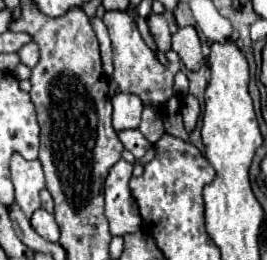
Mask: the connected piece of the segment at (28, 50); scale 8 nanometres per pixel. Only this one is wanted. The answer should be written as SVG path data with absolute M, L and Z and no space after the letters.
M35 42L25 44L17 54L19 54L21 64L25 64L25 66L29 66L29 68L35 68L35 64L39 62L39 48L37 48Z

